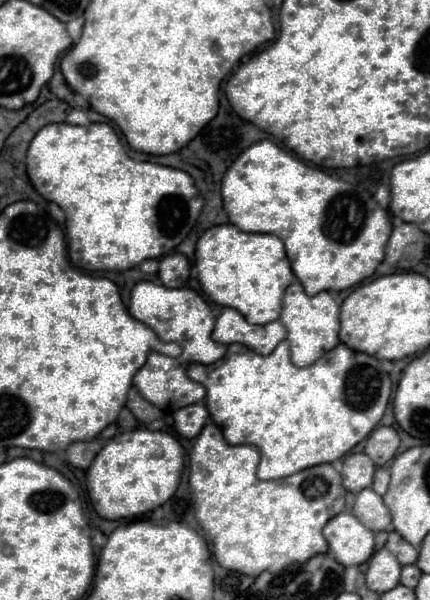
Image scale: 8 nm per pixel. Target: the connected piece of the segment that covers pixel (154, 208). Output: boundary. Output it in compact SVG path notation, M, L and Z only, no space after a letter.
M66 122L44 126L32 138L25 164L34 188L66 212L68 256L76 268L86 272L128 270L148 258L162 258L188 236L204 206L204 198L190 174L154 162L132 160L126 156L114 128L106 122L90 126L72 126Z

